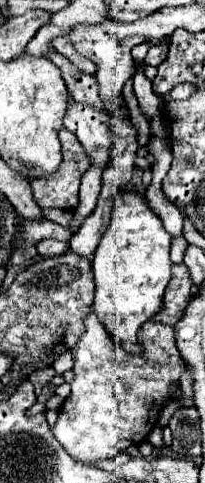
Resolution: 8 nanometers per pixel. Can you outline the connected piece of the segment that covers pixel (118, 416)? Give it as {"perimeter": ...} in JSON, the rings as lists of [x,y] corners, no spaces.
{"perimeter":[[[89,311],[85,317],[85,333],[77,341],[77,345],[71,347],[75,359],[75,379],[71,381],[71,395],[59,407],[59,417],[57,423],[51,427],[51,433],[63,445],[63,449],[83,465],[95,467],[103,459],[113,459],[117,453],[127,451],[133,445],[141,445],[157,425],[159,411],[169,401],[169,385],[173,381],[179,381],[185,369],[185,363],[175,347],[173,327],[147,321],[137,333],[137,343],[143,347],[143,355],[131,355],[127,351],[121,351],[121,345],[115,343],[109,331],[99,323],[97,315]]]}

